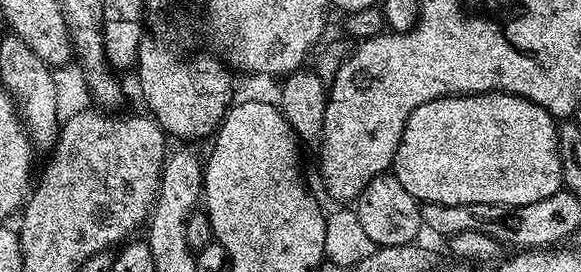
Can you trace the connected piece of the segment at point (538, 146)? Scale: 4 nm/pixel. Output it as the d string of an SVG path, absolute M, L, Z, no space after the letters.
M509 92L438 96L422 102L408 115L391 171L415 200L428 204L504 204L508 208L520 208L530 202L540 202L542 198L550 198L550 194L561 191L564 183L558 120L542 106Z

